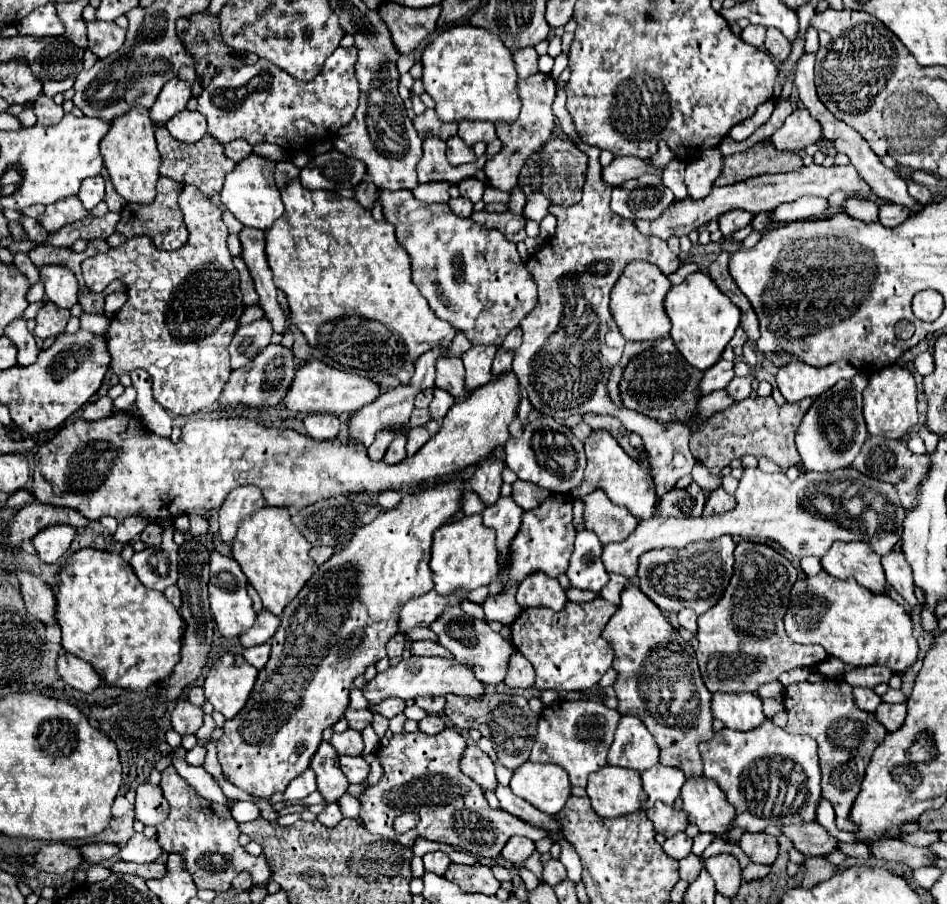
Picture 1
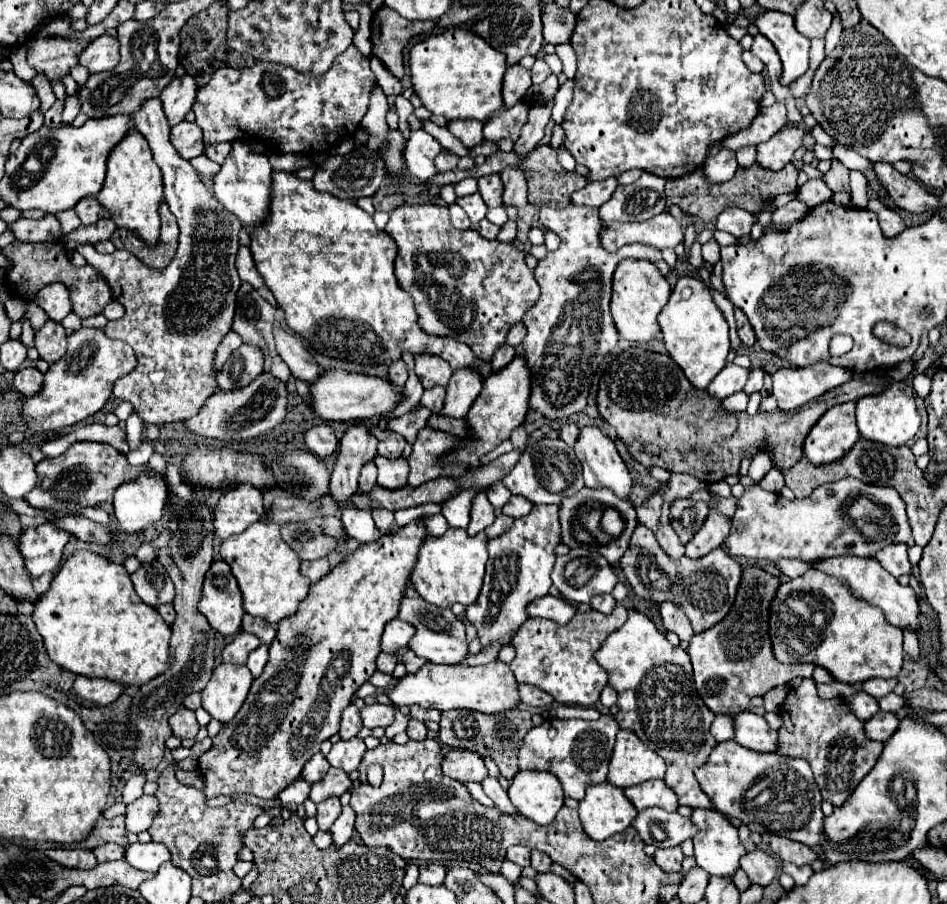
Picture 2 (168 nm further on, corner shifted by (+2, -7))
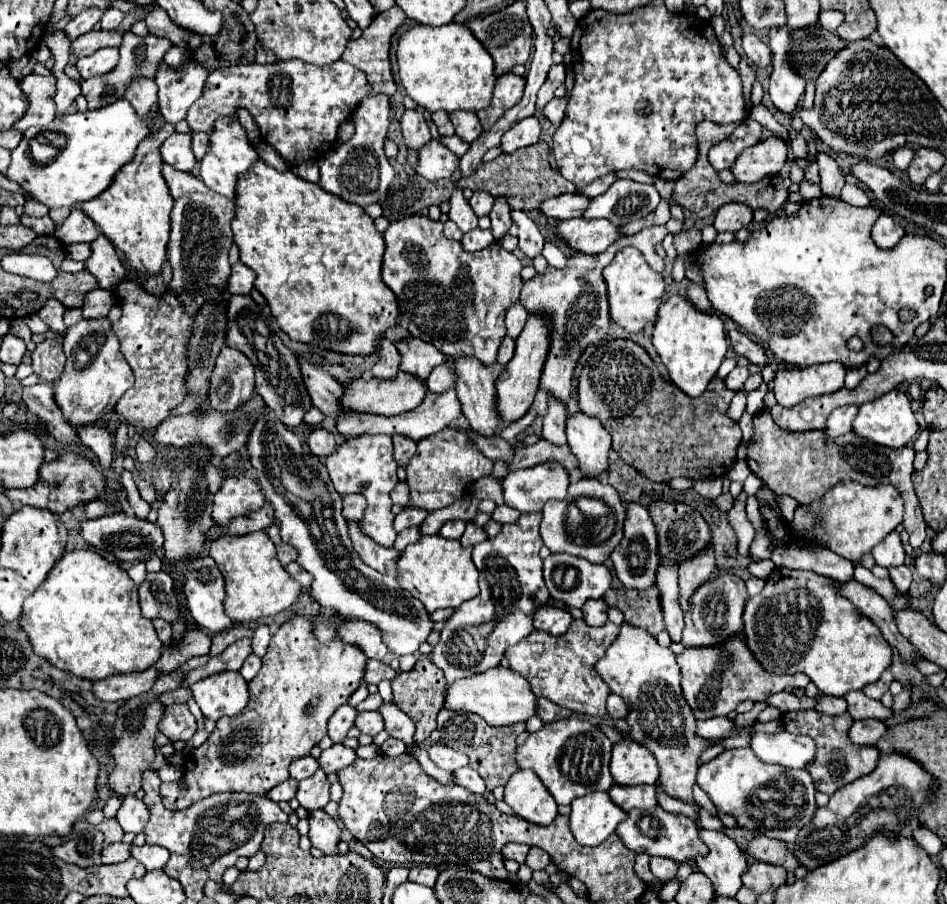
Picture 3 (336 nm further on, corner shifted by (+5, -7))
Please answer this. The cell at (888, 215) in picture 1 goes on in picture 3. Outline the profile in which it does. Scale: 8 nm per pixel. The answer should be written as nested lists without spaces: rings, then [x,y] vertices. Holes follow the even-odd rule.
[[[883,210],[873,226],[873,242],[879,248],[889,250],[891,246],[895,246],[903,238],[903,234],[905,234],[905,230],[891,218],[889,212]]]

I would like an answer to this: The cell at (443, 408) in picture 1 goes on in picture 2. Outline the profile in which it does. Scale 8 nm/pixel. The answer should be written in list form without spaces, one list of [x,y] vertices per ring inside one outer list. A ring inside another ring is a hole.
[[[442,386],[426,388],[424,390],[424,396],[422,396],[422,406],[430,408],[432,412],[438,414],[438,410],[442,410],[442,398],[444,396],[446,396],[446,388],[442,388]]]

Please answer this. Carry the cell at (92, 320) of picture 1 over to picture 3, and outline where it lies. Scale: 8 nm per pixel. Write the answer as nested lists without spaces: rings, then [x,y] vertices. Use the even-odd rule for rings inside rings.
[[[103,288],[91,290],[91,292],[85,296],[83,318],[87,318],[87,320],[105,318],[113,306],[115,306],[115,298],[113,298],[113,294],[111,294],[109,290],[103,290]]]

